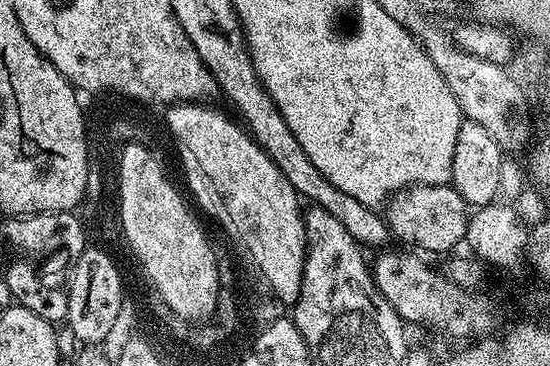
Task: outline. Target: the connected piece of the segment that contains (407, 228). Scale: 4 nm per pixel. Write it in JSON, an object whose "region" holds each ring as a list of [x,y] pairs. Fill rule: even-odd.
{"region":[[[417,184],[397,192],[387,204],[389,231],[402,240],[402,245],[422,253],[454,251],[457,243],[462,243],[467,234],[471,209],[463,197],[449,184]]]}

